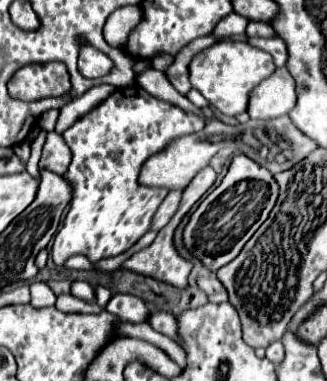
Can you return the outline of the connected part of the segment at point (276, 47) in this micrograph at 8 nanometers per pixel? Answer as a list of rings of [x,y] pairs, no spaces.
[[[274,36],[274,38],[246,38],[246,42],[250,42],[252,46],[268,52],[274,58],[276,66],[284,66],[286,64],[286,44],[282,42],[282,38]]]

